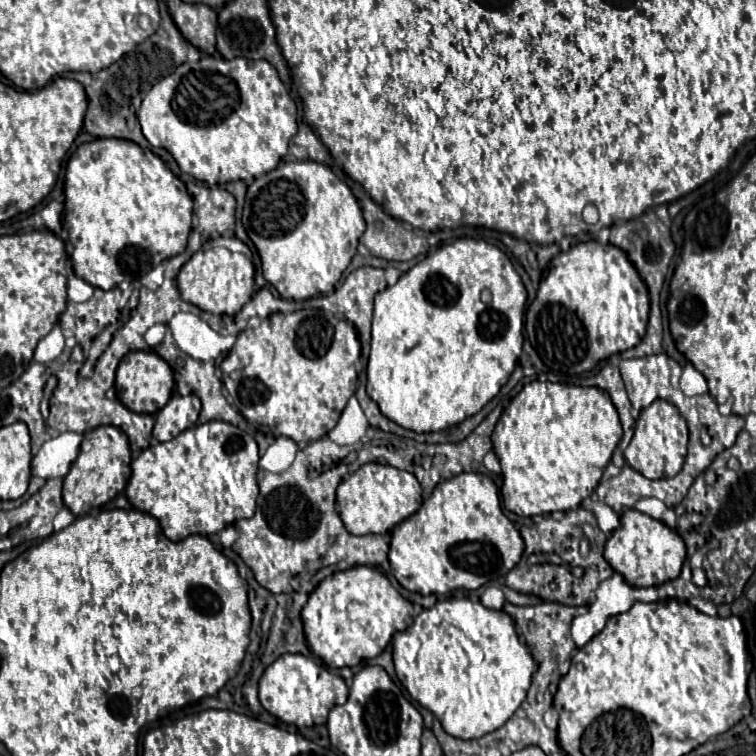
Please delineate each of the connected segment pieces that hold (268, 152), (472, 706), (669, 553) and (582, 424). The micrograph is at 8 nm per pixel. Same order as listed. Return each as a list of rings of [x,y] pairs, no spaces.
[[[203,55],[197,63],[183,63],[169,77],[155,83],[149,95],[143,99],[139,111],[139,123],[147,141],[153,143],[153,129],[157,141],[167,149],[181,171],[193,175],[207,185],[225,185],[229,181],[247,181],[273,171],[287,155],[289,139],[297,133],[297,109],[281,83],[277,71],[267,61],[249,61],[235,57],[225,61],[221,57]]]
[[[467,597],[435,603],[431,609],[417,615],[409,629],[393,635],[393,661],[397,677],[409,695],[421,707],[429,709],[441,721],[441,727],[457,739],[479,739],[509,721],[525,701],[531,677],[537,671],[537,661],[529,655],[529,647],[519,639],[513,619],[505,611],[487,609],[479,601]]]
[[[637,509],[623,511],[621,525],[611,533],[605,543],[605,561],[633,587],[659,587],[665,581],[677,579],[685,557],[687,549],[681,535],[665,523]]]
[[[531,381],[527,383],[521,393],[511,401],[511,405],[503,411],[503,415],[499,417],[497,425],[495,425],[495,431],[491,435],[491,441],[493,441],[493,451],[501,463],[501,473],[503,473],[503,487],[501,487],[501,495],[503,495],[503,503],[509,511],[517,513],[519,517],[535,517],[535,515],[545,515],[545,513],[555,513],[555,511],[571,511],[571,509],[577,509],[581,505],[583,499],[591,497],[591,493],[595,491],[597,483],[601,481],[601,475],[603,475],[603,469],[607,467],[607,463],[611,461],[611,455],[613,455],[613,449],[616,449],[617,443],[621,441],[621,435],[623,435],[623,429],[621,429],[621,423],[619,423],[619,415],[611,403],[611,399],[607,395],[603,395],[601,389],[597,387],[573,387],[567,383],[552,383],[549,381]]]

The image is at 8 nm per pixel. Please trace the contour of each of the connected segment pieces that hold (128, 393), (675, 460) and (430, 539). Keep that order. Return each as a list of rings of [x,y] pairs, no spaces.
[[[131,351],[121,359],[117,367],[115,375],[117,397],[127,409],[135,413],[149,413],[149,415],[157,413],[171,399],[173,387],[175,387],[173,371],[155,351]]]
[[[655,399],[647,409],[641,411],[635,435],[625,449],[625,461],[629,467],[645,475],[647,479],[663,479],[663,477],[674,477],[681,471],[683,459],[687,455],[687,444],[689,441],[687,423],[679,409],[663,399]]]
[[[461,473],[435,487],[421,509],[399,523],[391,533],[389,563],[395,579],[409,591],[421,595],[441,595],[453,589],[479,589],[485,583],[505,577],[521,559],[525,545],[515,525],[503,515],[501,501],[491,477],[481,473]]]

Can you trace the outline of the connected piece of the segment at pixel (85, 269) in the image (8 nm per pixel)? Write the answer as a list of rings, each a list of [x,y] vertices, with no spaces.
[[[93,139],[77,147],[65,169],[65,211],[63,227],[69,231],[73,245],[75,275],[93,287],[109,291],[123,281],[141,279],[161,261],[179,255],[187,247],[191,231],[193,197],[181,179],[177,179],[165,163],[149,149],[127,139]]]

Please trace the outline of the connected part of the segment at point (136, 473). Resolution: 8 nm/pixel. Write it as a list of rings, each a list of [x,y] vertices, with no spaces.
[[[209,421],[205,425],[195,425],[177,435],[167,443],[153,441],[147,449],[141,451],[131,463],[131,479],[127,483],[127,499],[135,509],[155,517],[161,525],[161,531],[171,541],[181,541],[189,535],[211,535],[227,525],[249,519],[255,513],[257,499],[257,471],[260,455],[257,455],[257,443],[251,435],[241,431],[235,425],[225,421]]]

